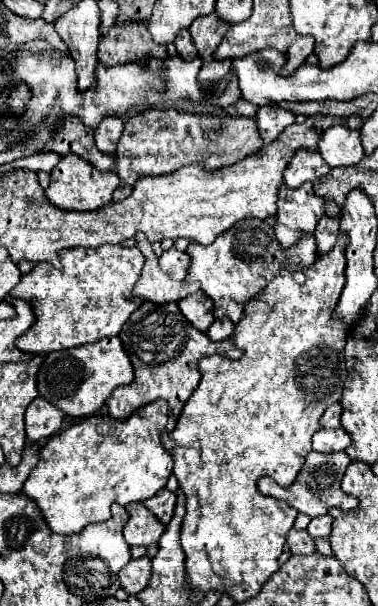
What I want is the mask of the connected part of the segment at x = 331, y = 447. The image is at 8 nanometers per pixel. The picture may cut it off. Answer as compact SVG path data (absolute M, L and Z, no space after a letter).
M344 428L336 430L318 430L312 438L312 450L314 452L342 452L350 444L350 434Z

